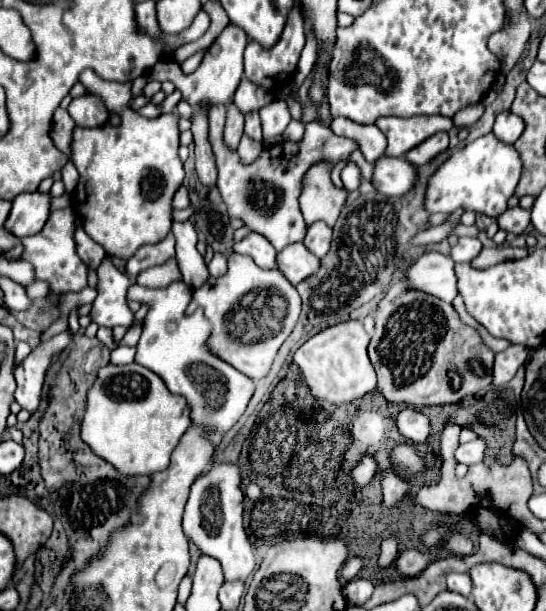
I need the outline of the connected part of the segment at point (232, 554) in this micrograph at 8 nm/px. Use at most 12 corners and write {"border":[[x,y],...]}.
{"border":[[238,466],[192,484],[184,534],[230,582],[256,566]]}

